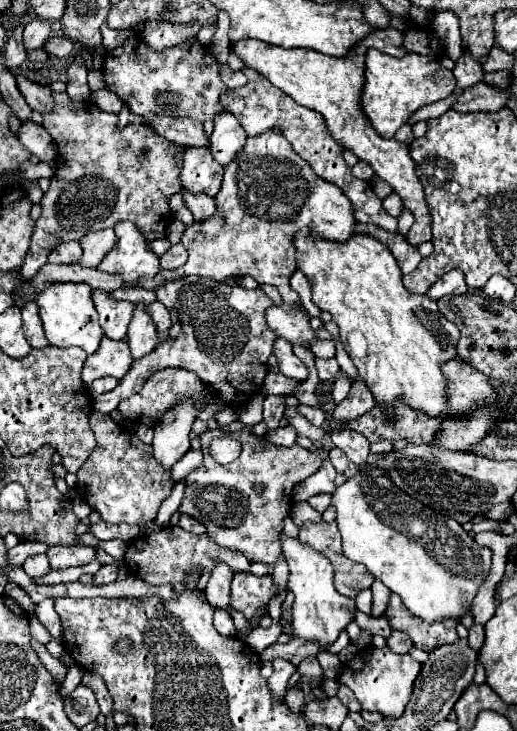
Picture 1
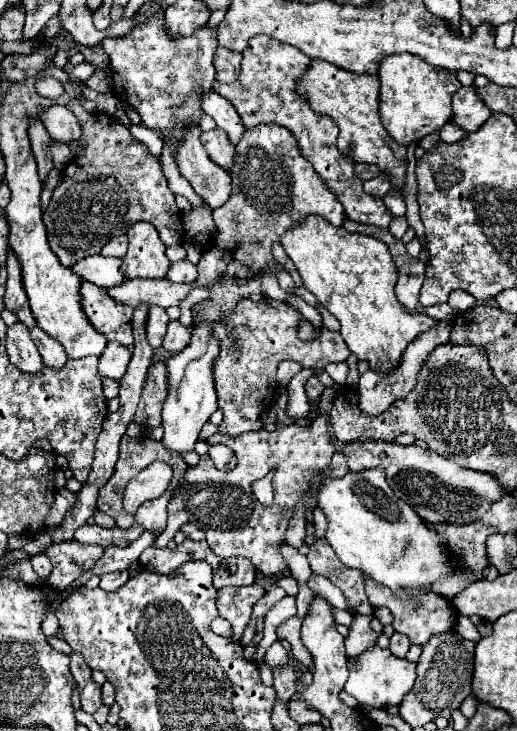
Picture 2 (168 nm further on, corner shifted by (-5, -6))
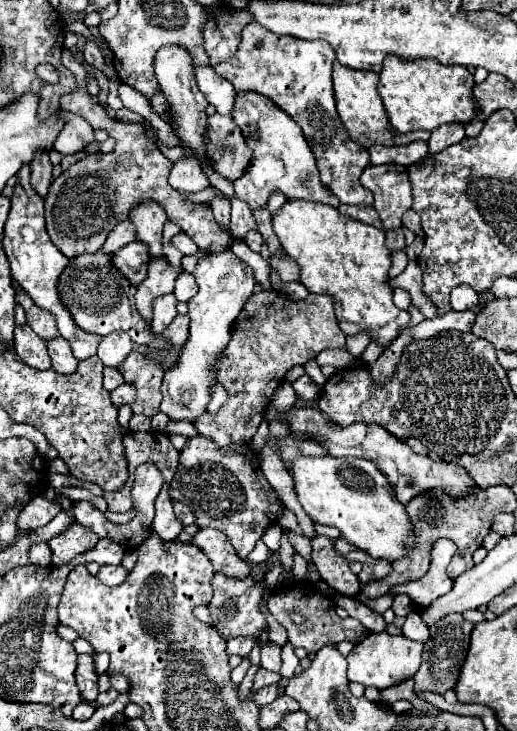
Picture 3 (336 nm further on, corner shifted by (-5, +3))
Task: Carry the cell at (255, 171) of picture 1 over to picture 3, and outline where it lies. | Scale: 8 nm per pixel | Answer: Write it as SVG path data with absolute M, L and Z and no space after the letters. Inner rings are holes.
M243 94L235 100L233 120L241 128L247 146L253 150L249 168L233 182L235 198L247 202L251 210L265 206L273 192L281 192L287 200L315 200L333 208L339 206L335 194L331 194L331 190L327 190L319 180L315 158L301 128L279 106L267 102L265 96Z

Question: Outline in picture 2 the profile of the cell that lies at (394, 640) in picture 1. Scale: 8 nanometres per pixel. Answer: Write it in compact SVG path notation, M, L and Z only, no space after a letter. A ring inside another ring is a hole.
M395 633L393 637L391 637L391 645L389 645L389 649L397 655L397 657L405 657L407 655L407 651L409 651L409 639L407 639L407 635L403 635L403 633Z

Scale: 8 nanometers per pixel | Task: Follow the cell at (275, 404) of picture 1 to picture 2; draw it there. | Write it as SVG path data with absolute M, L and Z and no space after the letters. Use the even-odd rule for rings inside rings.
M301 369L291 379L291 383L289 383L289 415L291 417L307 417L309 415L311 405L309 405L309 399L305 395L303 387L305 387L305 381L313 375L317 375L315 369Z

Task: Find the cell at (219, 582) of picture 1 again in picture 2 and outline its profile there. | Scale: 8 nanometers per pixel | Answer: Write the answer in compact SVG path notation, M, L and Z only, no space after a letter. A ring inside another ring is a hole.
M259 583L247 585L247 587L223 587L217 593L217 609L219 615L223 619L227 619L231 623L231 641L233 643L241 643L241 635L247 627L247 623L251 621L251 613L253 613L253 605L257 603L257 599L261 599L265 595L265 587Z

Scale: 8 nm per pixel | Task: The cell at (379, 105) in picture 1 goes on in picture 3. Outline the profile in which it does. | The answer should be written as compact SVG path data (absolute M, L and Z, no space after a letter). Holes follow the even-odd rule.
M389 54L383 62L379 96L385 104L391 126L397 132L415 132L415 130L435 130L441 124L449 122L469 122L475 118L473 98L473 76L465 66L443 66L431 58L405 60L395 54Z

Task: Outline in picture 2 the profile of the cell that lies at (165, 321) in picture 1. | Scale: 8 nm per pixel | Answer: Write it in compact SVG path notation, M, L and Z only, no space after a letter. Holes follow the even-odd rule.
M171 321L167 327L167 335L163 339L163 347L171 353L179 353L187 347L189 339L191 339L191 329L183 327L179 321Z

